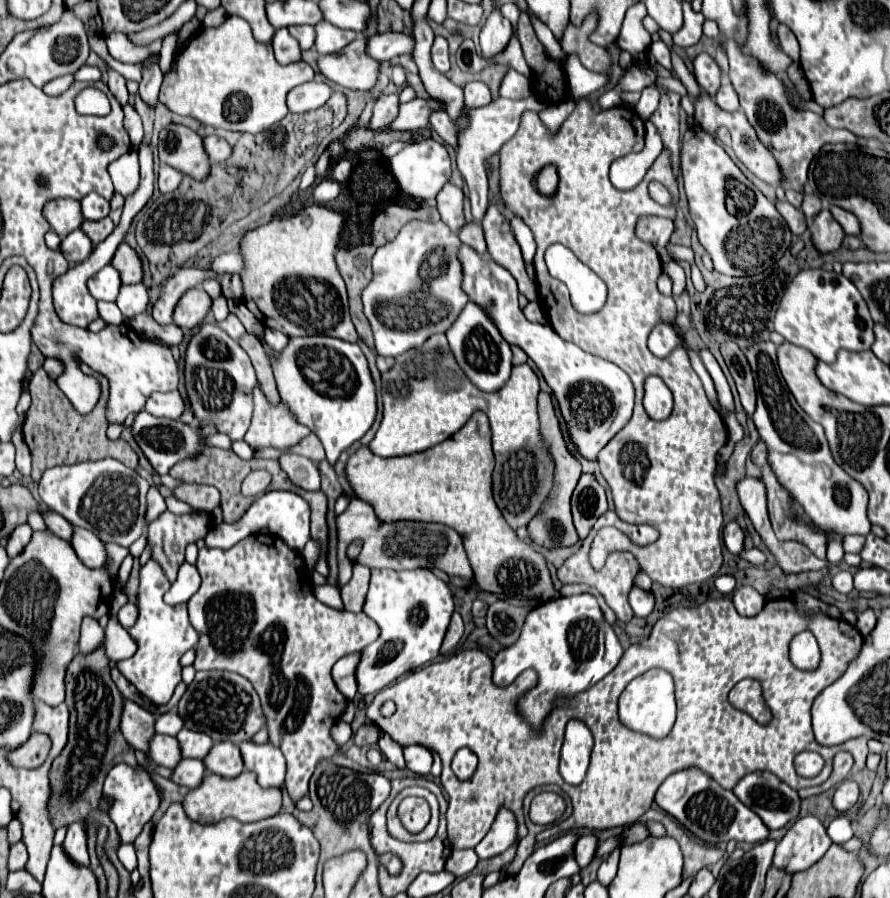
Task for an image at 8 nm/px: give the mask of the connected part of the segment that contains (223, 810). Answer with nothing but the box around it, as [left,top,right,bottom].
[183,772,281,824]

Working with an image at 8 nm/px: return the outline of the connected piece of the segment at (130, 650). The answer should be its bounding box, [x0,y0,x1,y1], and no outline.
[103,616,137,662]

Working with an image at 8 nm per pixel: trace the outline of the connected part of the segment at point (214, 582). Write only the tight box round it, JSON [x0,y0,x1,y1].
[187,534,379,800]

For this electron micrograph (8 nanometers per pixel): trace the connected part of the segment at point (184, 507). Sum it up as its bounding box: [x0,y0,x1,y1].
[165,496,192,514]

